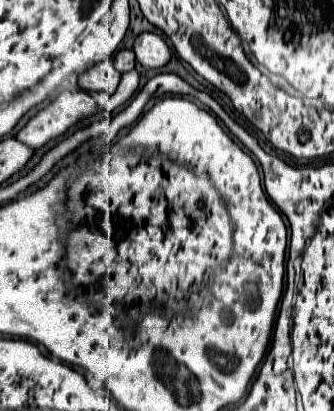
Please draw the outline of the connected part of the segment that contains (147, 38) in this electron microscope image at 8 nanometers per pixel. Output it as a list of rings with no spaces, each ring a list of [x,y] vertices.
[[[142,32],[136,38],[132,50],[136,54],[136,60],[144,68],[160,68],[170,60],[168,44],[158,34],[152,34],[152,32]]]

